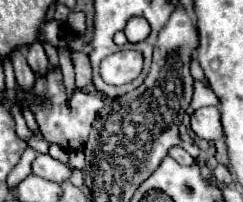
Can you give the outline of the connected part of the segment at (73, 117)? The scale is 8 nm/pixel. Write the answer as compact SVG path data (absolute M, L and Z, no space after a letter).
M50 69L50 73L46 77L36 79L34 91L30 95L24 95L18 89L18 103L30 105L30 109L36 115L36 121L38 121L38 127L40 127L40 133L44 135L44 139L48 143L60 145L66 151L78 151L78 149L84 147L96 115L104 107L100 95L96 95L96 93L82 93L82 91L76 91L70 97L70 107L68 107L68 95L66 95L66 89L62 85L60 69Z

